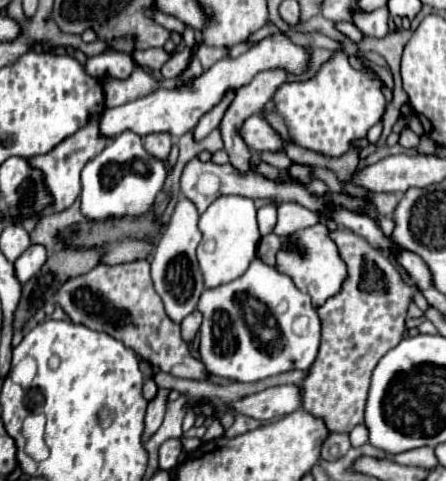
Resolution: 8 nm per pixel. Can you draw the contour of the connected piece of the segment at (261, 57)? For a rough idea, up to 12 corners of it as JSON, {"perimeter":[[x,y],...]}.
{"perimeter":[[270,34],[188,84],[108,108],[100,132],[190,132],[258,72],[310,68],[308,48]]}

